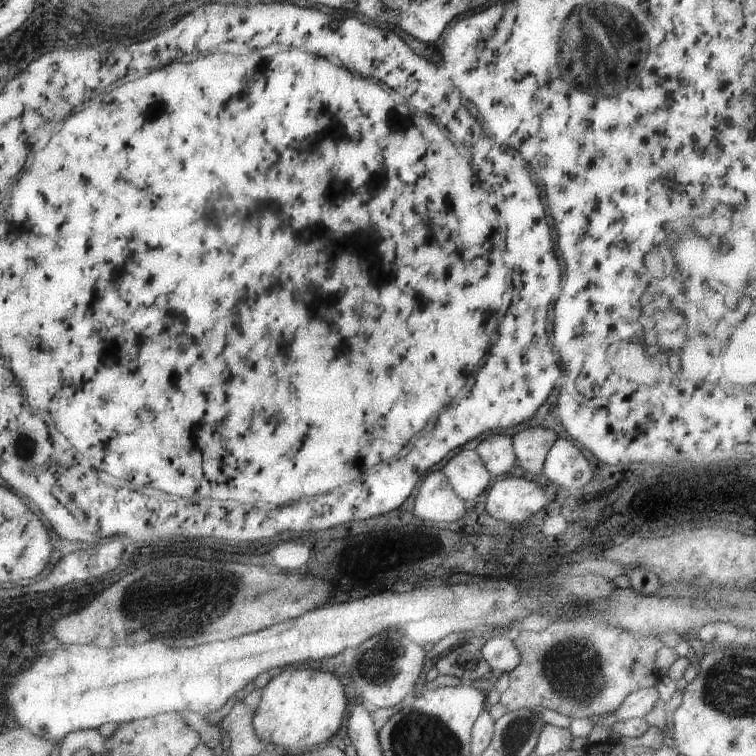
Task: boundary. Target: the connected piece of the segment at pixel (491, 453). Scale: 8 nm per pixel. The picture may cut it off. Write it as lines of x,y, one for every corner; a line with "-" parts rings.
510,435
488,436
475,448
485,461
486,468
497,478
506,476
516,466
516,456
512,450

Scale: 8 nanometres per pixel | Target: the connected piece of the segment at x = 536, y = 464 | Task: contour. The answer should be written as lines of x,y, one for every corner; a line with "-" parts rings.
526,428
514,435
514,450
518,456
518,466
530,474
542,474
550,448
556,442
556,434
546,428

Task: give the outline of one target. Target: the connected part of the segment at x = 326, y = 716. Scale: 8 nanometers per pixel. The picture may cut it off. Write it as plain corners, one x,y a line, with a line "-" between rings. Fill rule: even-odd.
290,666
265,686
264,698
255,714
255,727
267,745
273,744
279,749
295,750
298,746
322,744
342,728
346,706
348,694
336,674

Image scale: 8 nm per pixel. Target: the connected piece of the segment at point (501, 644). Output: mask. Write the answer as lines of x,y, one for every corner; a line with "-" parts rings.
502,637
490,638
482,648
482,658
491,670
510,672
521,663
521,652
514,646
514,641

